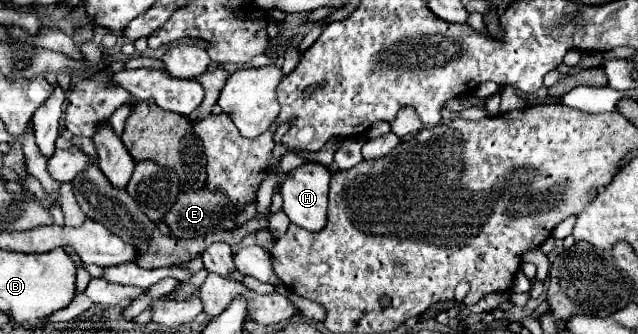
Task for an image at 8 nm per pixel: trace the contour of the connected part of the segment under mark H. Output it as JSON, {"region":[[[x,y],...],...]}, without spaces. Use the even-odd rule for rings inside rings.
{"region":[[[306,163],[286,175],[284,187],[280,189],[284,199],[284,213],[288,219],[306,229],[306,231],[320,231],[320,227],[326,225],[326,213],[328,213],[328,183],[330,183],[330,171],[320,163]]]}

